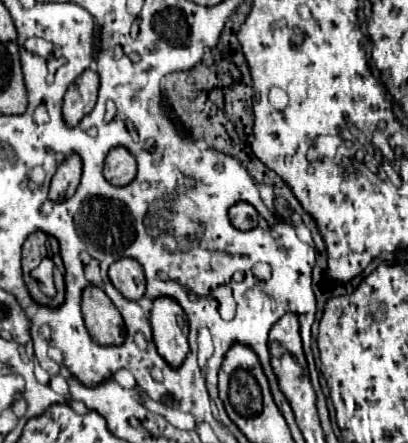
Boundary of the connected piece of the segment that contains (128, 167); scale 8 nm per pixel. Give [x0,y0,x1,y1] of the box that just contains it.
[103,148,137,186]

